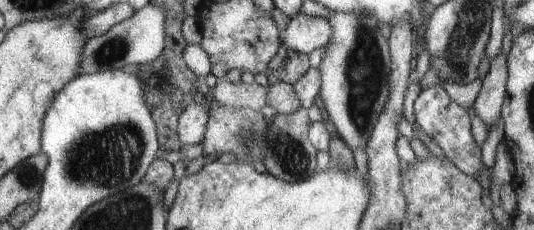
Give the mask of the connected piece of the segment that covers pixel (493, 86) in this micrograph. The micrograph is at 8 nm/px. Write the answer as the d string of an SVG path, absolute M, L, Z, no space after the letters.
M501 51L496 58L493 58L490 70L483 79L480 94L472 106L476 111L475 114L482 119L489 131L494 122L501 118L501 106L505 101L507 78L507 60Z

